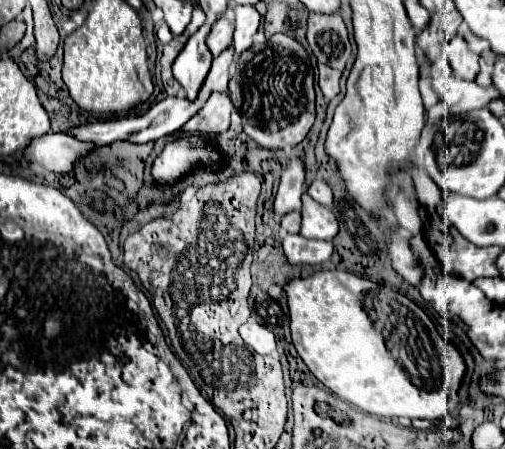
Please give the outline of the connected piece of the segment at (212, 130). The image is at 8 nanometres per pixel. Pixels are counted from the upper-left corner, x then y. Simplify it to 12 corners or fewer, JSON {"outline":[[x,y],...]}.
{"outline":[[214,92],[182,126],[186,134],[218,136],[230,126],[232,102]]}

